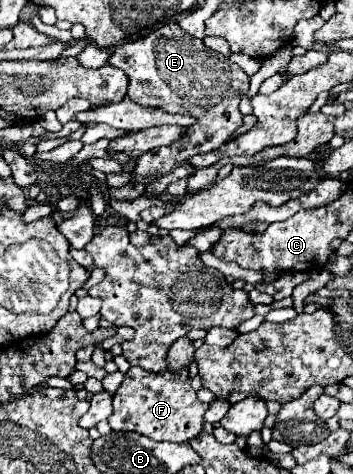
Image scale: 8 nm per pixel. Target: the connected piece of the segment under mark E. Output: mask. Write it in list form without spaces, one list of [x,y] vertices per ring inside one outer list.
[[[166,23],[146,37],[116,45],[108,63],[128,75],[130,83],[126,95],[130,101],[142,107],[158,107],[166,113],[196,117],[196,123],[188,127],[178,141],[168,147],[156,147],[138,159],[132,179],[136,183],[144,181],[146,175],[162,177],[200,151],[218,149],[242,125],[242,113],[238,105],[248,93],[250,77],[230,59],[220,59],[220,55],[208,51],[200,39],[190,37],[178,27],[178,23]]]

